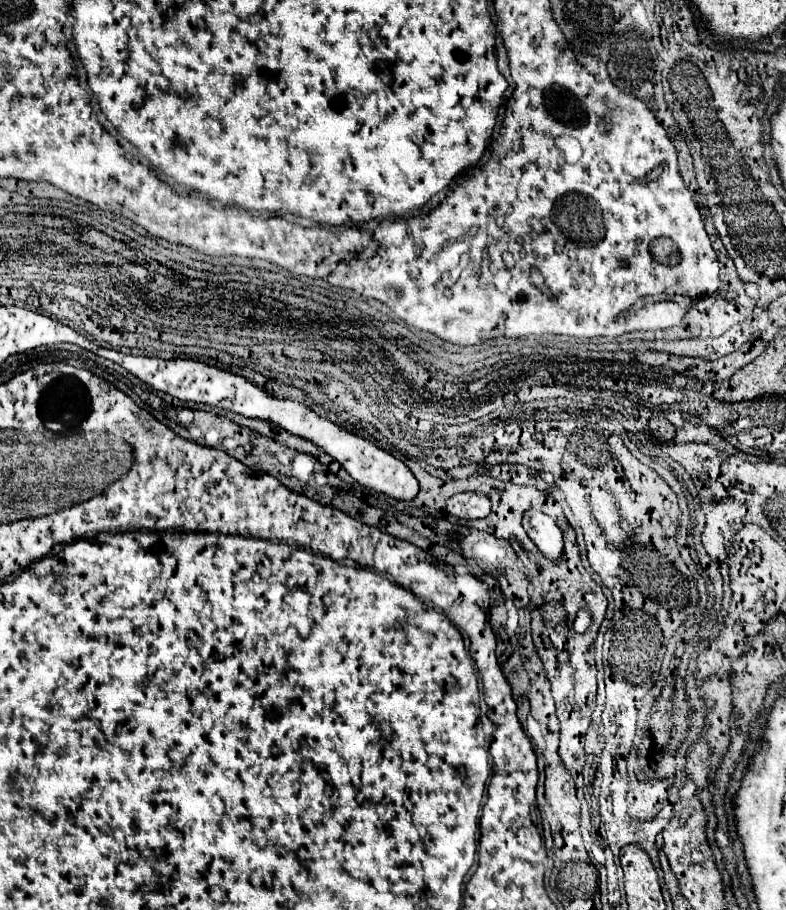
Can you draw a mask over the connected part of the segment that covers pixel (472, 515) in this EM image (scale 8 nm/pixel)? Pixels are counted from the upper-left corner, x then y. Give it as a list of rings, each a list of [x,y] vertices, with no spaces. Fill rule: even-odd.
[[[462,492],[446,500],[446,510],[462,520],[478,520],[490,514],[490,500],[474,492]]]

